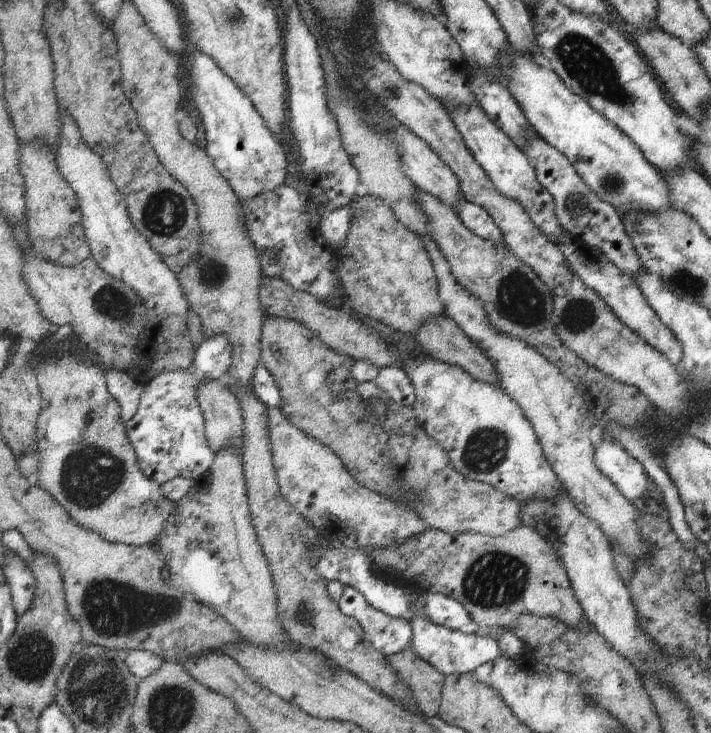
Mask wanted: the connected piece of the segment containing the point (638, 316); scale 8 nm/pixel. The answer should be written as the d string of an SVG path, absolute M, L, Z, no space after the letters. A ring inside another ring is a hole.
M563 230L559 236L556 246L564 255L570 265L571 271L588 288L596 291L600 298L612 309L612 312L629 329L636 331L653 349L659 350L675 366L680 368L683 359L682 343L676 338L675 334L658 318L655 310L646 302L642 291L634 284L633 278L621 271L610 259L602 254L601 250L584 242L580 237L573 237L570 233Z

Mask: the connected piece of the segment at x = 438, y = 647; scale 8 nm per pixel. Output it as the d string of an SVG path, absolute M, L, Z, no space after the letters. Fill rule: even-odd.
M421 609L416 613L411 612L411 616L410 623L413 635L410 648L422 660L431 664L446 677L448 675L472 673L481 664L493 661L501 655L499 644L492 637L485 636L485 634L480 636L447 629L445 626L440 626L428 620Z

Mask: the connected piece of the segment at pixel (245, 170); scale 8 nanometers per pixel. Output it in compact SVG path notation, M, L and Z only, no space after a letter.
M196 49L196 52L189 54L189 58L192 100L205 126L205 151L224 180L230 184L238 200L252 198L282 185L288 165L284 150L251 100L207 54Z

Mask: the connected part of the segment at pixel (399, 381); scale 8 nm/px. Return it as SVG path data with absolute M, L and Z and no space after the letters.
M382 367L373 383L384 390L392 402L412 407L415 401L415 388L402 368Z

